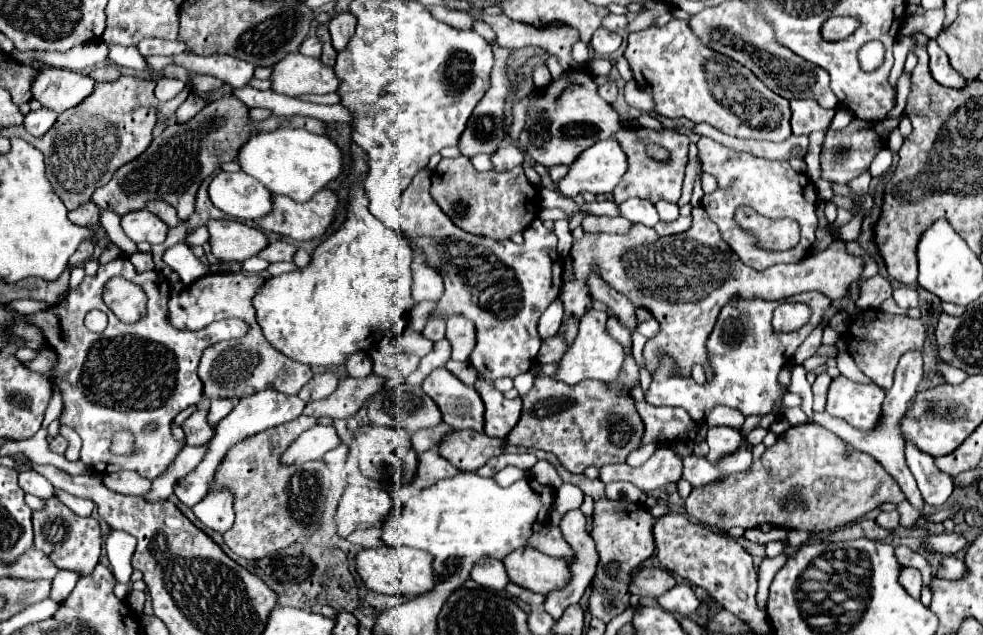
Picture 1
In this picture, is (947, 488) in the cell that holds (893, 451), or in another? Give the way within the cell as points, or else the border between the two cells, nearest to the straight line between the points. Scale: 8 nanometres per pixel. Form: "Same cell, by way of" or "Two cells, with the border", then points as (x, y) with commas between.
Two cells, with the border (906, 441), (904, 449), (906, 461), (917, 481), (926, 506)

